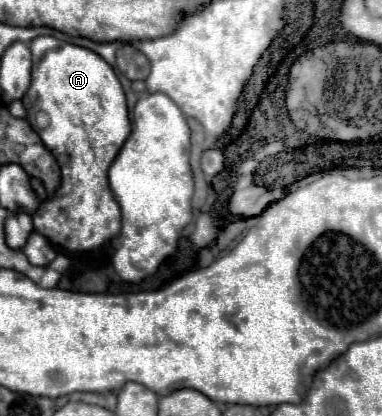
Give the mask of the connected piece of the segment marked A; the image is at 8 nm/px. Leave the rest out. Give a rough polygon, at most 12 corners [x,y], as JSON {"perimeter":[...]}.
{"perimeter":[[30,42],[32,128],[62,170],[32,216],[62,252],[120,234],[108,166],[132,130],[112,66]]}

